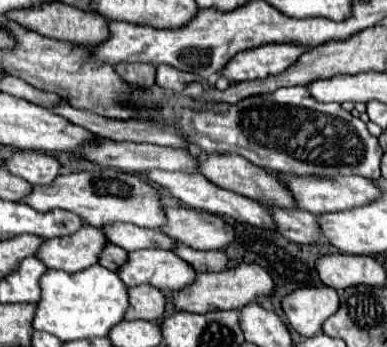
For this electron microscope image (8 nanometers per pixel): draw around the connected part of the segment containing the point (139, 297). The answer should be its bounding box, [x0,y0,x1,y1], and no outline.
[125,286,165,320]

